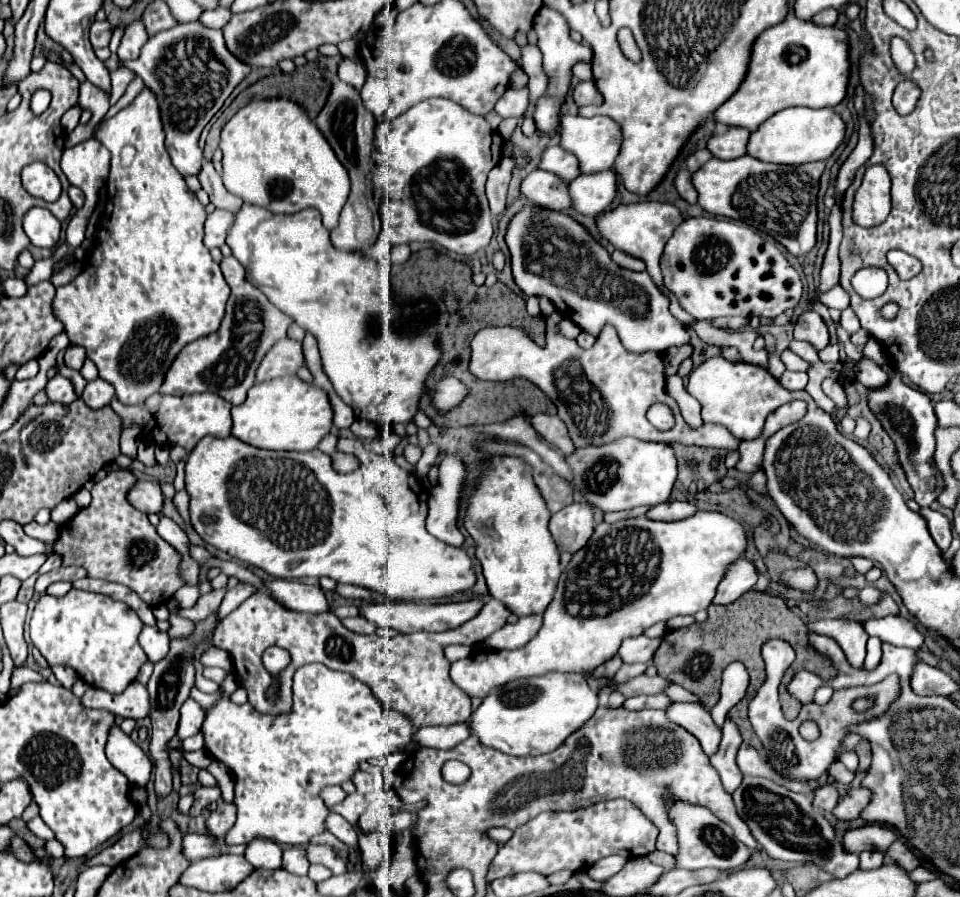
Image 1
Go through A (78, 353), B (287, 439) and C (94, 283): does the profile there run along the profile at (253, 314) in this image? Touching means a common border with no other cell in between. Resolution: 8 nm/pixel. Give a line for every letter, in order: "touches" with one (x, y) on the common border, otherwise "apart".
A: apart
B: touches (245, 396)
C: touches (204, 335)

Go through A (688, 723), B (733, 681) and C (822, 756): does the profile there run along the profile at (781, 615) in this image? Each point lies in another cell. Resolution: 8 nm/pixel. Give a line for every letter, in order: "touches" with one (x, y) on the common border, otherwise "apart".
A: touches (705, 706)
B: touches (720, 685)
C: touches (778, 687)

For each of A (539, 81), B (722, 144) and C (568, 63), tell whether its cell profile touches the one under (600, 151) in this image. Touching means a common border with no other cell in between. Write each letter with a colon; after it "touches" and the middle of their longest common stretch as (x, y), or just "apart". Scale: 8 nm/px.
A: apart
B: apart
C: touches (558, 123)

